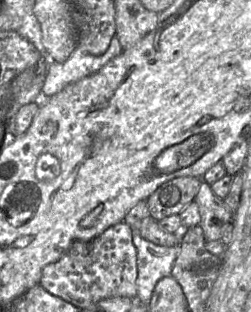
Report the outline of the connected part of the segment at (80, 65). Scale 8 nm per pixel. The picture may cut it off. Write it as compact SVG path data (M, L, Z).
M115 35L102 55L91 55L82 46L77 46L65 62L57 63L49 60L41 89L42 99L48 99L68 85L96 73L122 51L121 44Z

